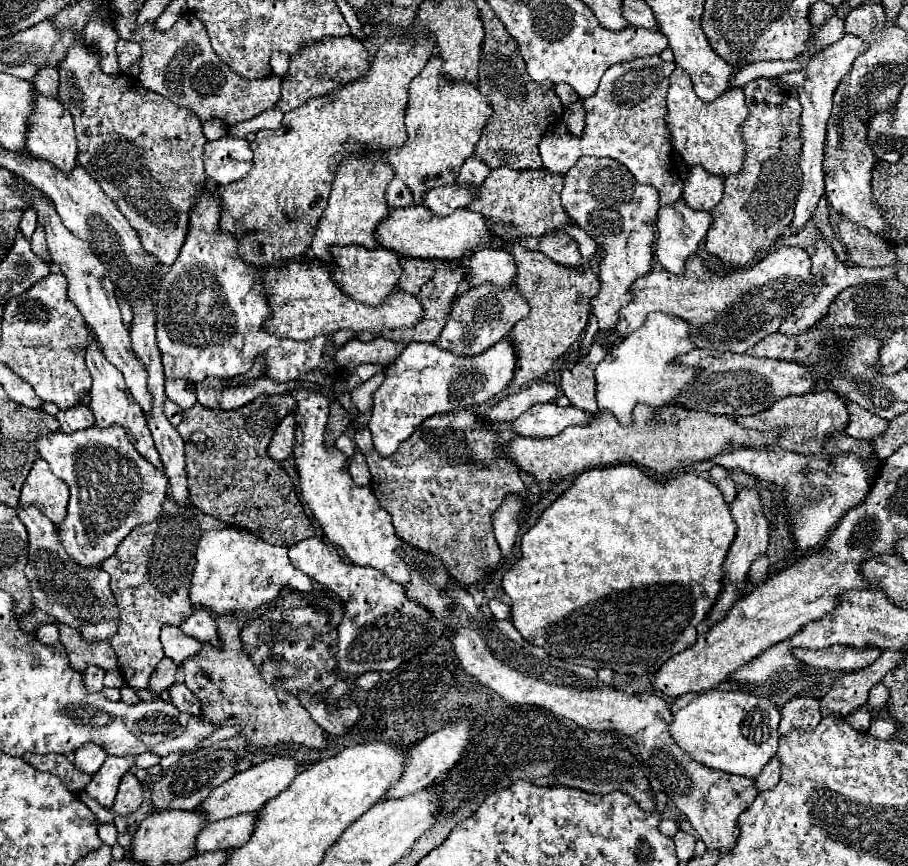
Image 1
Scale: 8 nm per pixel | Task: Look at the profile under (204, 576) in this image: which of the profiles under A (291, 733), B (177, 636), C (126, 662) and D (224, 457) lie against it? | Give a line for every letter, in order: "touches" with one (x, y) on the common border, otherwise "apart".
A: touches (226, 614)
B: apart
C: touches (193, 571)
D: touches (259, 534)

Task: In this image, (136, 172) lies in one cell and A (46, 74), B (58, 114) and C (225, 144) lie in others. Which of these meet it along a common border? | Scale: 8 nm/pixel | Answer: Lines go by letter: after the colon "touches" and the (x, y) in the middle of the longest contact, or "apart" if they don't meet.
A: touches (59, 82)
B: touches (73, 126)
C: touches (202, 159)

